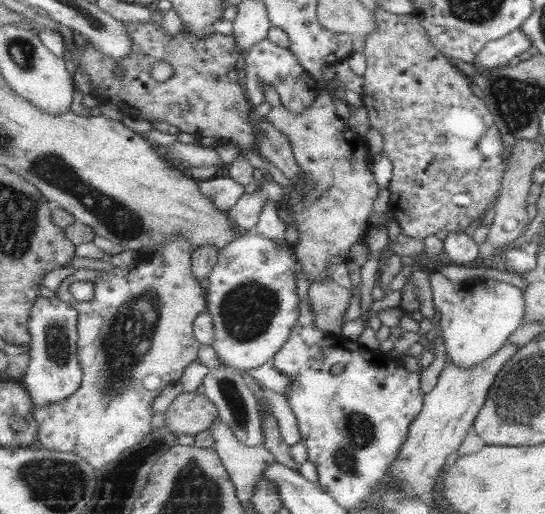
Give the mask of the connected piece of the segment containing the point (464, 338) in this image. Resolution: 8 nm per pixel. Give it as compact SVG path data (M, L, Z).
M434 267L429 271L433 303L435 311L439 313L439 333L442 333L446 347L446 362L452 361L462 369L479 365L499 351L507 343L511 333L522 324L525 306L522 303L522 292L517 286L492 278L470 278L462 283L453 283Z

